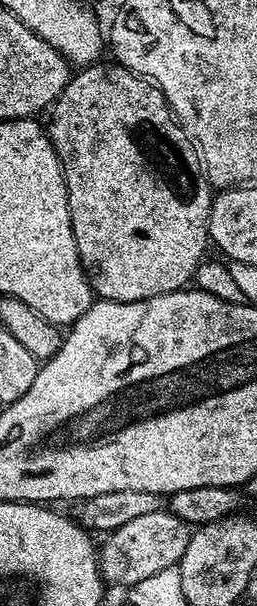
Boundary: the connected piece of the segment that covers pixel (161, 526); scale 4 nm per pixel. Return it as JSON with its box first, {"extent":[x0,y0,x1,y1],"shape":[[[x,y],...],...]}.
{"extent":[98,510,193,590],"shape":[[[157,510],[154,514],[142,514],[142,518],[134,518],[130,522],[126,522],[126,526],[118,526],[118,530],[107,533],[108,540],[98,548],[100,557],[100,575],[109,585],[121,584],[124,590],[131,589],[138,582],[142,582],[144,578],[153,577],[160,570],[167,568],[175,568],[180,563],[182,554],[186,554],[186,546],[190,542],[193,529],[178,518],[173,512],[167,510]]]}

